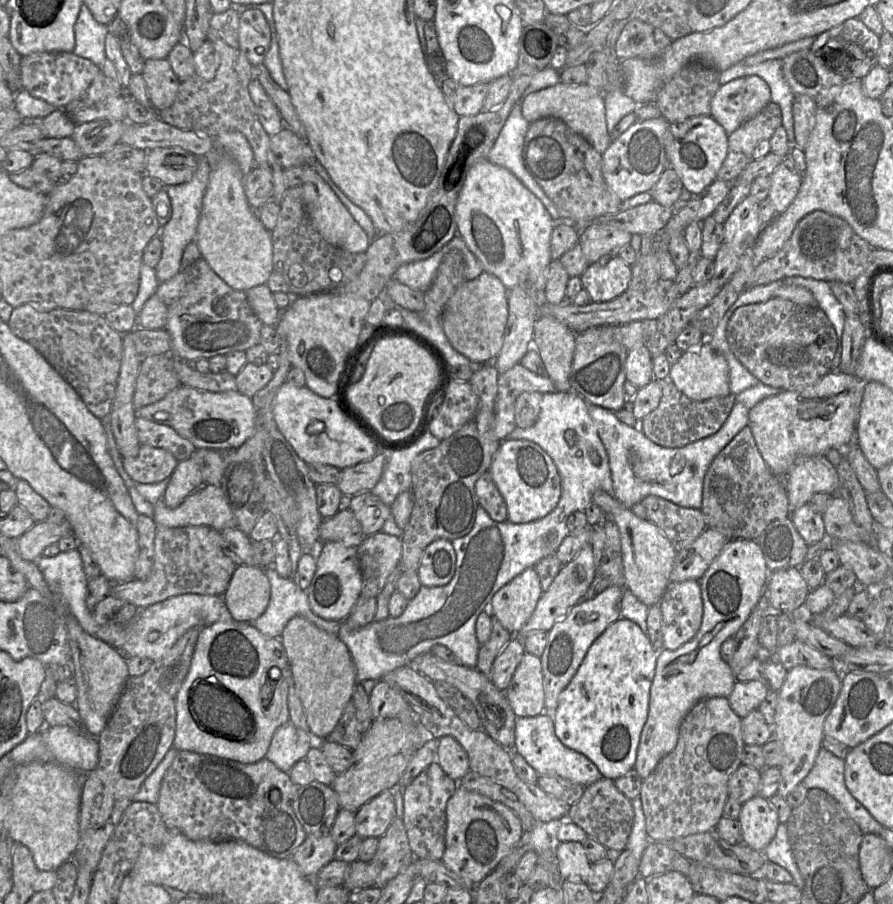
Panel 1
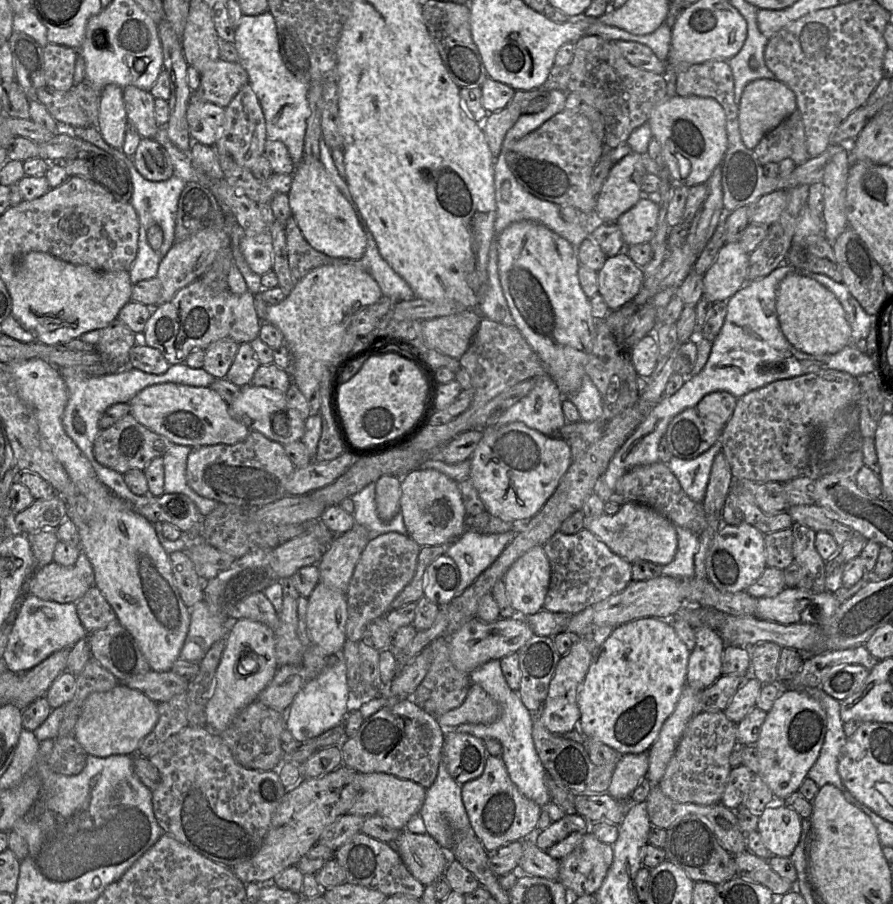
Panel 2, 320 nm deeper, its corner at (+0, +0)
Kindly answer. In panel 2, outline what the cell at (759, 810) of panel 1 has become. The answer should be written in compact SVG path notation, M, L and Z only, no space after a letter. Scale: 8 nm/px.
M775 802L759 814L757 832L771 855L790 857L798 845L802 818L794 810Z

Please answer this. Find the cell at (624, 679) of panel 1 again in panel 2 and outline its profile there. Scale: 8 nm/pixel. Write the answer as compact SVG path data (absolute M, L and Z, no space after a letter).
M639 618L615 627L594 652L578 691L580 731L621 755L647 752L687 685L690 654L670 619Z

